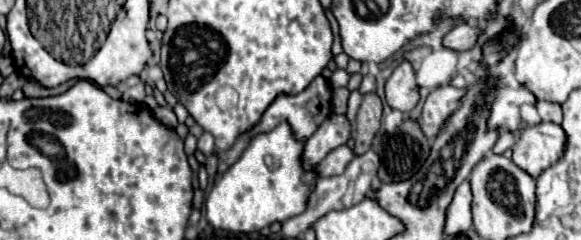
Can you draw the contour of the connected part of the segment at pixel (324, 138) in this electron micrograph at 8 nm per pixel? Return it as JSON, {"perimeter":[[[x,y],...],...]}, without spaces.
{"perimeter":[[[336,116],[324,120],[320,128],[304,142],[304,152],[300,156],[300,164],[304,170],[312,170],[330,150],[346,144],[350,138],[350,124],[346,116]]]}

